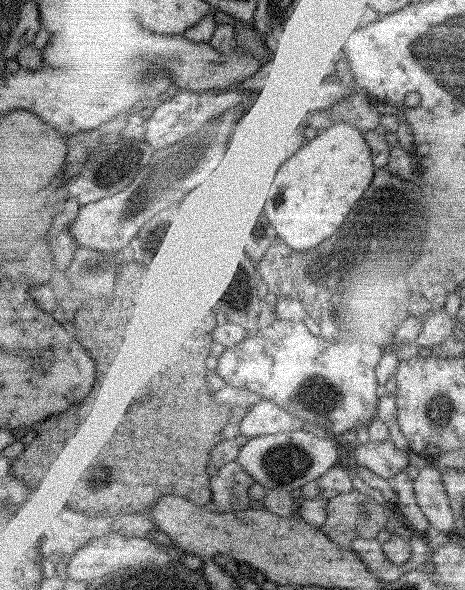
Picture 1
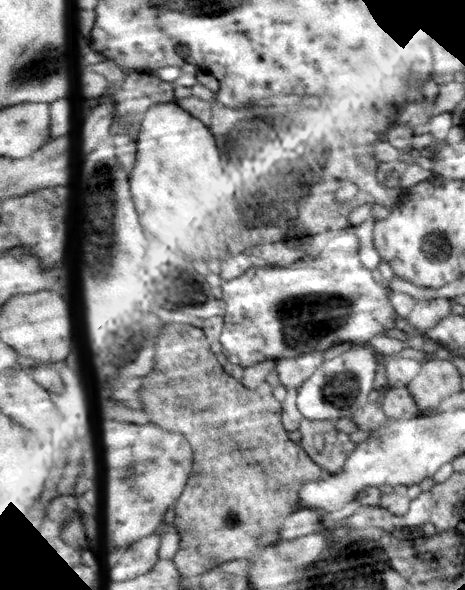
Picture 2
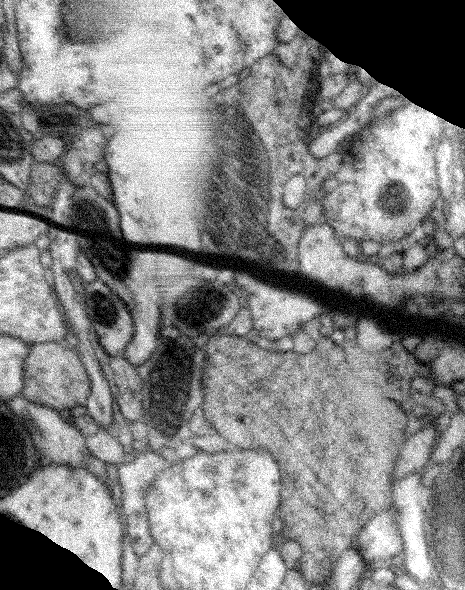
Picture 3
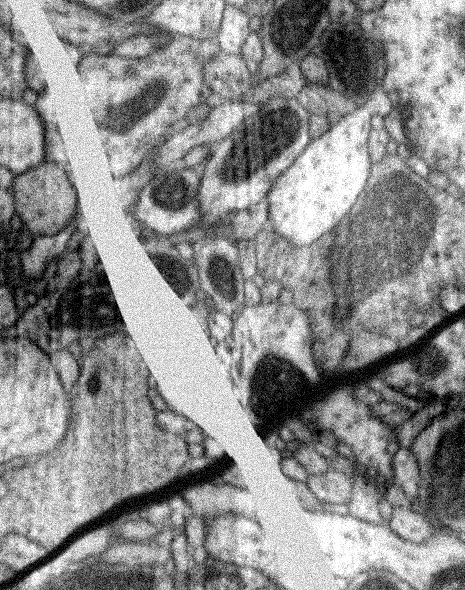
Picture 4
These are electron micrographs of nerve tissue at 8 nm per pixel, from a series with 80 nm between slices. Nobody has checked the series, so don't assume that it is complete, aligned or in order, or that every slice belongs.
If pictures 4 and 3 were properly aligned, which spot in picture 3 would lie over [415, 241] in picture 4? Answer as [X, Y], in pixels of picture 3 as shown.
[249, 148]

